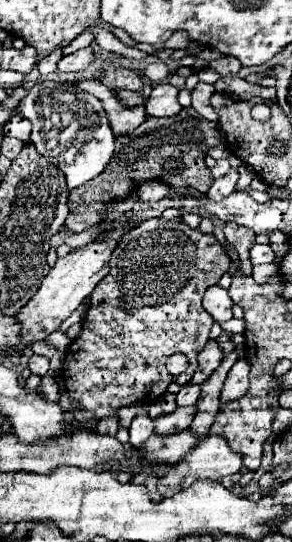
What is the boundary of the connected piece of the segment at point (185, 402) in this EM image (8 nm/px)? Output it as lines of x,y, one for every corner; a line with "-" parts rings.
185,384
181,386
179,394
177,394
177,406
195,406
197,398
199,398
201,388
197,384

